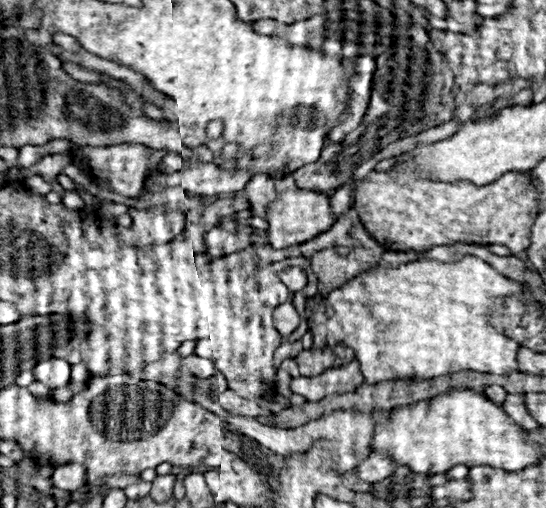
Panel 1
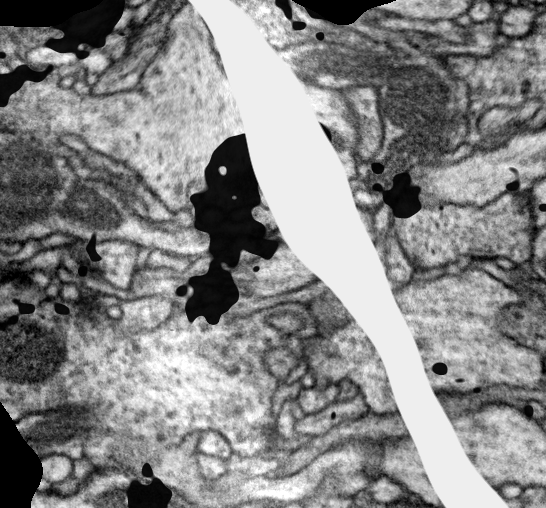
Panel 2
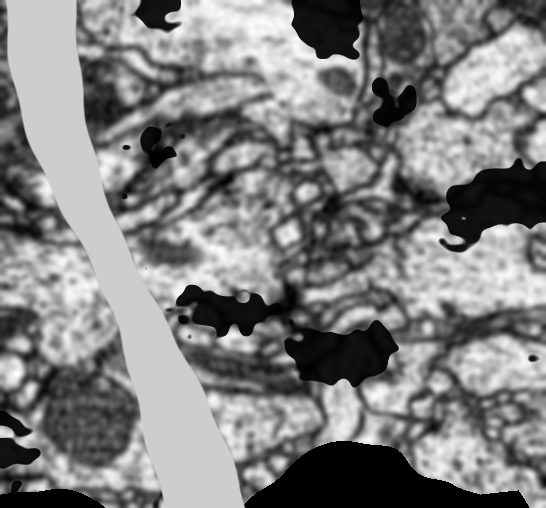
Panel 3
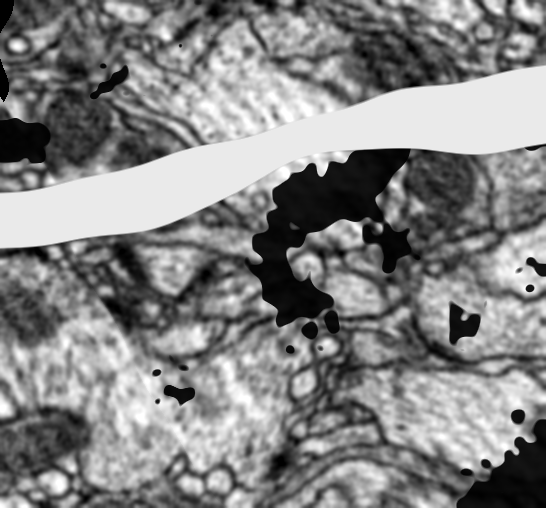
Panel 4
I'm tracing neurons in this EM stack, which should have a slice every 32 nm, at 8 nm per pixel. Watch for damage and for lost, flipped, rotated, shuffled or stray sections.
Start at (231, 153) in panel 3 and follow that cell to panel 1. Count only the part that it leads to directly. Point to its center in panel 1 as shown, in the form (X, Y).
(217, 243)

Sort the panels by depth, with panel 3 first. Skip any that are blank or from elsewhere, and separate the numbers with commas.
3, 4, 1, 2

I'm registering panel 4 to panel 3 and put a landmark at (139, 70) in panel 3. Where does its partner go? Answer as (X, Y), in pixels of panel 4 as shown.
(187, 140)

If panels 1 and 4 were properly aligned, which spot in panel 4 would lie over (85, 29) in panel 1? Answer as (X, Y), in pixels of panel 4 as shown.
(146, 89)

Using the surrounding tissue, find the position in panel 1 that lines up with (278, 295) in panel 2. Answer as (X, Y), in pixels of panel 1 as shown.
(287, 247)

